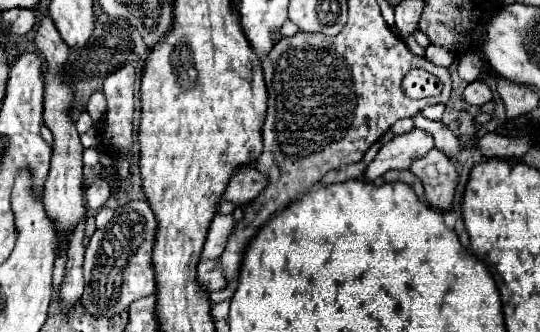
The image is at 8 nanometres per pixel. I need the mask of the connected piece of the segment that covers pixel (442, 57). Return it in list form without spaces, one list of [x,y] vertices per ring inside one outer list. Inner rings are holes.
[[[440,48],[440,50],[428,50],[426,58],[428,58],[432,64],[438,64],[438,66],[442,66],[442,68],[450,68],[450,64],[454,62],[456,56],[452,56],[450,50],[442,50],[442,48]]]

